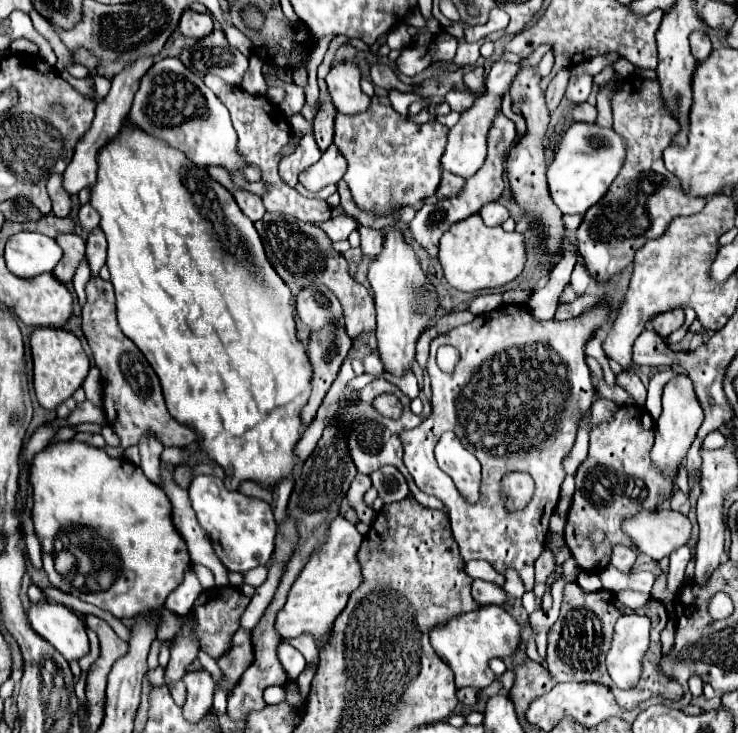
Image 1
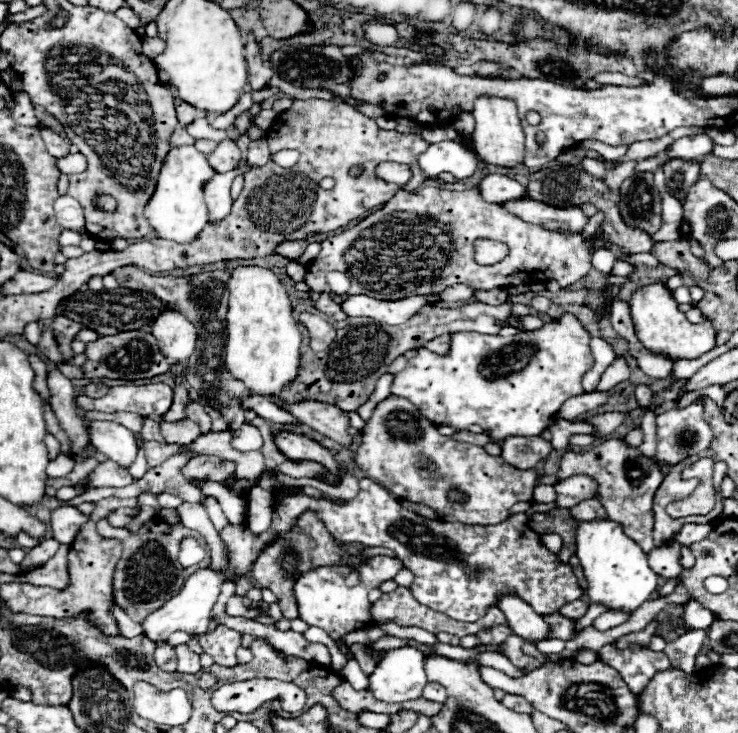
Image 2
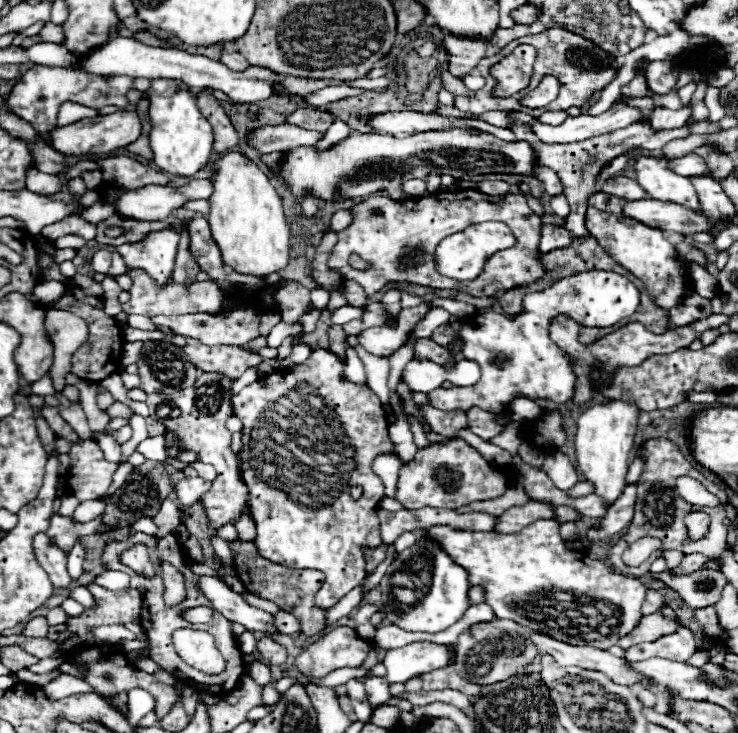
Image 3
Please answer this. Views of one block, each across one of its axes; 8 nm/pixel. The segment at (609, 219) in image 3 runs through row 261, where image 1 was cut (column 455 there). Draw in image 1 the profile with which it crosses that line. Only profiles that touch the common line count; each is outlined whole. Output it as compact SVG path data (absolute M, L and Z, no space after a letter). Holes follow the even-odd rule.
M494 604L458 614L448 622L430 628L430 644L434 652L440 656L440 660L452 668L458 688L466 688L466 686L486 688L494 680L494 674L488 668L488 660L514 654L518 642L520 642L520 626L502 606L494 606Z

